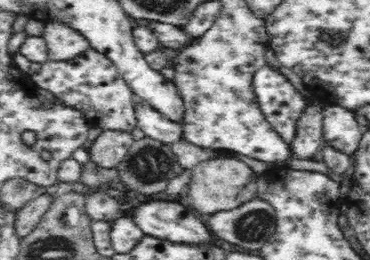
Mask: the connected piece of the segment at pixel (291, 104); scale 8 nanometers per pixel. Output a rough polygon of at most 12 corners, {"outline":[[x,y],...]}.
{"outline":[[275,68],[253,75],[256,101],[289,147],[307,98]]}

